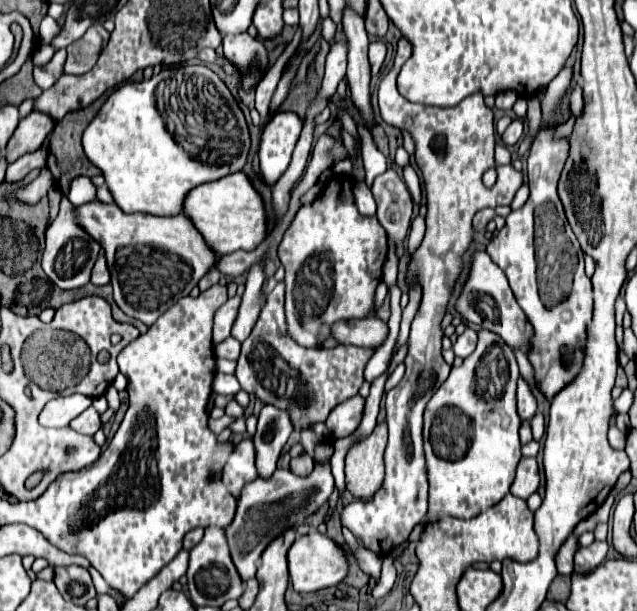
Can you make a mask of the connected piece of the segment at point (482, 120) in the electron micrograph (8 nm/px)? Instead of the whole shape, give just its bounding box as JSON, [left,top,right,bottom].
[340,37,522,557]

